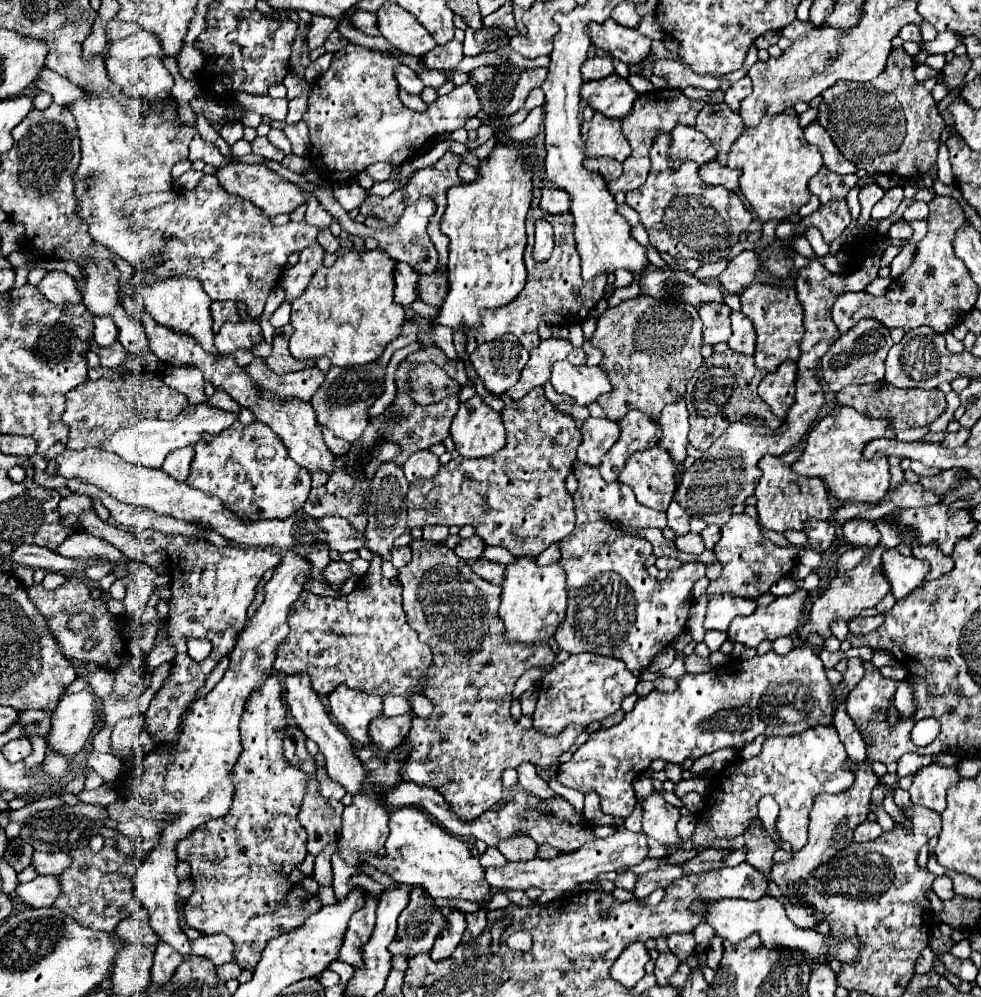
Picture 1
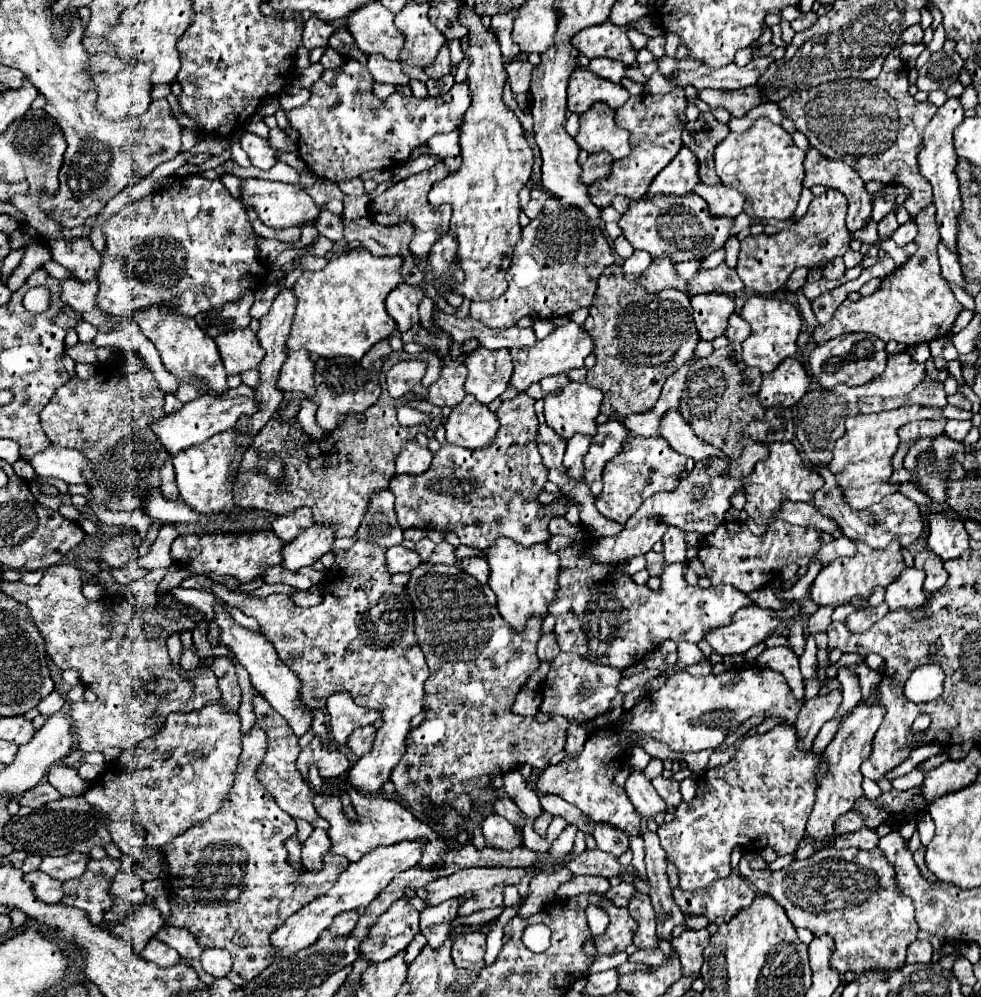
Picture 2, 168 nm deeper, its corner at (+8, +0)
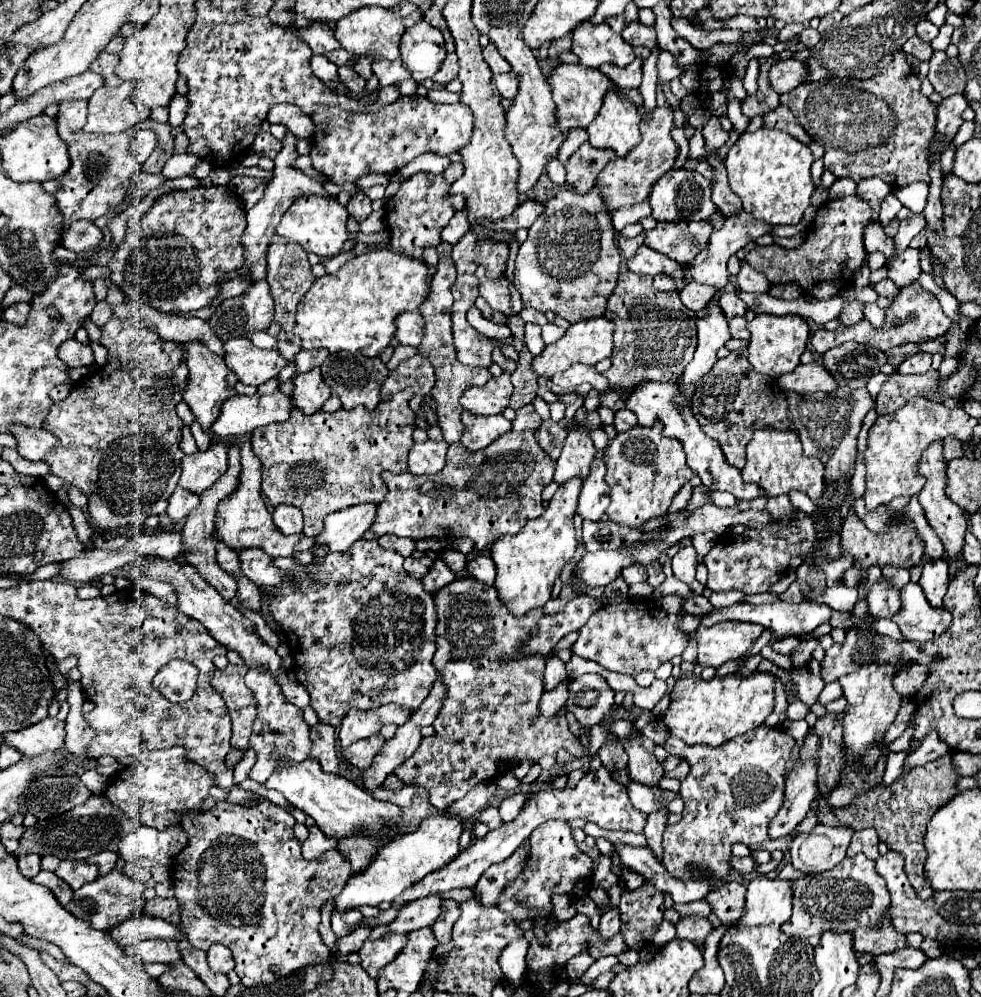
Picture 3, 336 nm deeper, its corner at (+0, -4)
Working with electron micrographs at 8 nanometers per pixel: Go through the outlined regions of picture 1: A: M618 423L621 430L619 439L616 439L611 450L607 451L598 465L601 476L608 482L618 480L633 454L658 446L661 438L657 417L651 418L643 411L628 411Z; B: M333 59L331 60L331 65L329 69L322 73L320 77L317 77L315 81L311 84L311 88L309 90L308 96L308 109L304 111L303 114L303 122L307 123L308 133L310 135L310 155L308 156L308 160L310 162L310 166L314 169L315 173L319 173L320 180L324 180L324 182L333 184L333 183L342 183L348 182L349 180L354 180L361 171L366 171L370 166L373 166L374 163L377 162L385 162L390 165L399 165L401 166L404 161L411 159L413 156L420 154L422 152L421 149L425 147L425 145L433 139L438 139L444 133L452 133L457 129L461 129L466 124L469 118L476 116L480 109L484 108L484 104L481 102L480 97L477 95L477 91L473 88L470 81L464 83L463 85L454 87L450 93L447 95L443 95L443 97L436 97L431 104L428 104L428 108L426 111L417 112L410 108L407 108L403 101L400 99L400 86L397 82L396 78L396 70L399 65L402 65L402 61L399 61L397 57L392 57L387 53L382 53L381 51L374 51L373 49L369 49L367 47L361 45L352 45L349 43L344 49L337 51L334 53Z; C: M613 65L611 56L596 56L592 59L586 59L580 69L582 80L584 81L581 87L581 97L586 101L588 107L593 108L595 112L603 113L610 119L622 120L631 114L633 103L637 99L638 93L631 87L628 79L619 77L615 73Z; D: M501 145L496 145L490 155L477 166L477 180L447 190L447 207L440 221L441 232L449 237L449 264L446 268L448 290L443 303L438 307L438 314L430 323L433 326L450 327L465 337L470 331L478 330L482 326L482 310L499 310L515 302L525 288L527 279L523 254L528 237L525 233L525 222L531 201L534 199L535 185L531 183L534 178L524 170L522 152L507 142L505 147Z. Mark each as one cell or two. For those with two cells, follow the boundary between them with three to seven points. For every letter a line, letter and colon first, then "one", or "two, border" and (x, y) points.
A: one
B: one
C: two, border (614, 73), (599, 78), (584, 82)
D: one

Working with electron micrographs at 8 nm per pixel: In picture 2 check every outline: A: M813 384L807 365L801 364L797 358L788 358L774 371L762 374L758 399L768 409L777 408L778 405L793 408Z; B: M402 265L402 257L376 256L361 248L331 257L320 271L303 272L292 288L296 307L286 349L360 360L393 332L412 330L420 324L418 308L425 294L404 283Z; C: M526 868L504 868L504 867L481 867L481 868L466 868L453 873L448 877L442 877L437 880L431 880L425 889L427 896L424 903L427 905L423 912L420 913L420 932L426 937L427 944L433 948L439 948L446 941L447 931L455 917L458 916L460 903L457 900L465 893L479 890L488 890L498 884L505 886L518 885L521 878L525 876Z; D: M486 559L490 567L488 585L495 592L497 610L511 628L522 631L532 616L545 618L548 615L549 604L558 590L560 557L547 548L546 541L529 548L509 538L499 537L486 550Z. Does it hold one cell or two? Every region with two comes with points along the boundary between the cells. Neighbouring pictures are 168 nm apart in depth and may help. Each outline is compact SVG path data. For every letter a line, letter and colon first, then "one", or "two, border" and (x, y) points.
A: one
B: two, border (403, 282), (385, 299), (386, 312), (394, 320), (396, 331)
C: two, border (457, 898), (451, 897), (427, 907)
D: one

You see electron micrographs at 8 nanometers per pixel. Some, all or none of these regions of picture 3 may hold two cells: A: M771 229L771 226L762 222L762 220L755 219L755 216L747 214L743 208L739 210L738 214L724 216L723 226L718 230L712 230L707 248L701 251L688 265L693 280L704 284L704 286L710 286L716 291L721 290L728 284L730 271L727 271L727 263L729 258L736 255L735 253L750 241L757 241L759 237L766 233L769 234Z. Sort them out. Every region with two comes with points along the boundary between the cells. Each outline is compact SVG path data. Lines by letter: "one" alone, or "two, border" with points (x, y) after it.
A: one

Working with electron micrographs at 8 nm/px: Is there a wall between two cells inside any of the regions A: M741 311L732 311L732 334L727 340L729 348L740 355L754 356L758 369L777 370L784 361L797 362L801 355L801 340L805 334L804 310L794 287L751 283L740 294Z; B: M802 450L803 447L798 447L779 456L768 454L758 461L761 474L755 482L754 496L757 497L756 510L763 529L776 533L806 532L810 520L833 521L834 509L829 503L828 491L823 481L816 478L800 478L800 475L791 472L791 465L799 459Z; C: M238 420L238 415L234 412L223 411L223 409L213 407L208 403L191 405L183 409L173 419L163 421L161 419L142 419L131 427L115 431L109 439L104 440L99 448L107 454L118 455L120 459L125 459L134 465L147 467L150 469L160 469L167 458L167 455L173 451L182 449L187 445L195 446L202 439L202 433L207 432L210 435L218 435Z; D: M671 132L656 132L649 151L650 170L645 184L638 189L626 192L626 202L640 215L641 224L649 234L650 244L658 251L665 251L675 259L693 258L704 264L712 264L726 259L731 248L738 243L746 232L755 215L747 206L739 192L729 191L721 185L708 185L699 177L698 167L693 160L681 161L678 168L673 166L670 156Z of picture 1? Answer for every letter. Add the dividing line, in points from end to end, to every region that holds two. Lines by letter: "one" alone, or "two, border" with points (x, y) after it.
A: two, border (740, 311), (752, 322), (755, 331), (754, 355)
B: one
C: one
D: one

